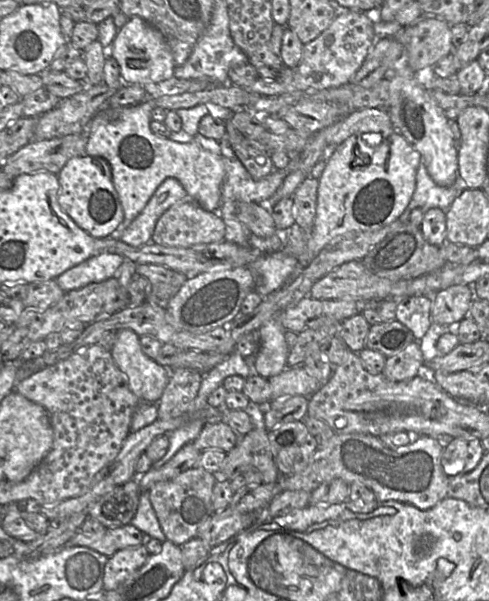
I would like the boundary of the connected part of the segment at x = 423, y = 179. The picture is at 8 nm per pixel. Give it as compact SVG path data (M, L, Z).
M421 162L417 169L413 196L398 220L401 223L407 223L410 212L415 208L420 208L423 212L430 208L439 208L446 212L464 189L465 187L459 177L450 186L438 185L430 177L425 164Z

